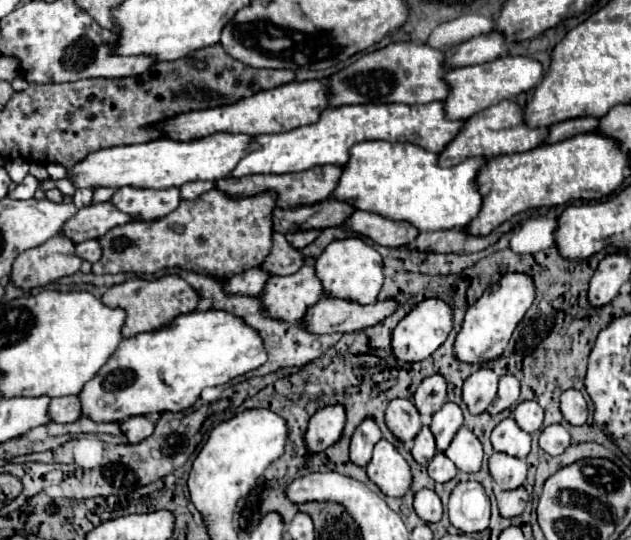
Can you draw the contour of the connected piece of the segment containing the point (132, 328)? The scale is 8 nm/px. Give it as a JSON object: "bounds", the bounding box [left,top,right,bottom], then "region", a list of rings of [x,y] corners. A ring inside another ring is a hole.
{"bounds":[101,275,201,337],"region":[[[163,275],[159,279],[153,279],[153,281],[133,277],[133,279],[119,283],[119,285],[113,285],[101,297],[101,301],[105,305],[119,305],[127,311],[127,321],[123,325],[123,337],[133,337],[137,333],[145,333],[145,331],[157,331],[157,329],[169,325],[181,313],[195,311],[199,305],[199,299],[201,299],[201,295],[197,293],[197,289],[193,289],[179,275]]]}

